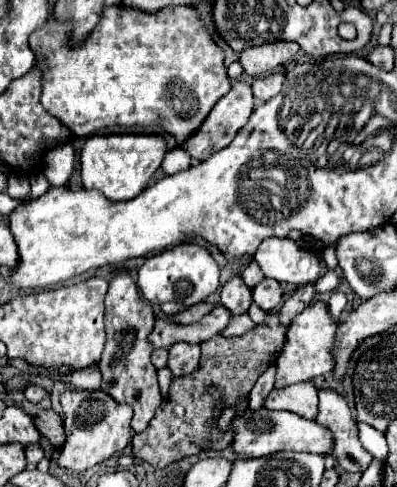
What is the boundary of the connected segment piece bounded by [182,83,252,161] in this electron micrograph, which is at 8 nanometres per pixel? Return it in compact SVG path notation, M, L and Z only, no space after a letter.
M236 83L230 93L226 93L216 105L214 109L210 111L208 119L200 125L200 129L194 133L192 139L188 139L182 147L190 153L190 157L194 161L204 161L208 159L212 153L224 149L232 139L234 135L248 123L252 115L252 91L250 91L250 85L248 83Z

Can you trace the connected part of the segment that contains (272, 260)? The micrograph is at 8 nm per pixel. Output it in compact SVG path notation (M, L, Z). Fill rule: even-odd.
M288 237L262 241L254 259L266 277L272 277L280 283L310 285L320 275L316 255Z

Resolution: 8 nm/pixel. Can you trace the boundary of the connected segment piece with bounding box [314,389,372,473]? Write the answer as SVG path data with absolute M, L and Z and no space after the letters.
M318 389L318 425L326 425L334 433L334 453L328 453L338 463L340 471L364 471L372 455L360 445L356 421L344 397L332 389Z

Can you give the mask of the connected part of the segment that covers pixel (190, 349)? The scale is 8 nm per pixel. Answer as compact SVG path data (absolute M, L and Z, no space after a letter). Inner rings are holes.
M178 341L174 343L170 349L170 359L168 359L168 367L174 373L174 377L180 375L188 375L198 367L198 359L200 359L200 345L190 345L186 341Z

